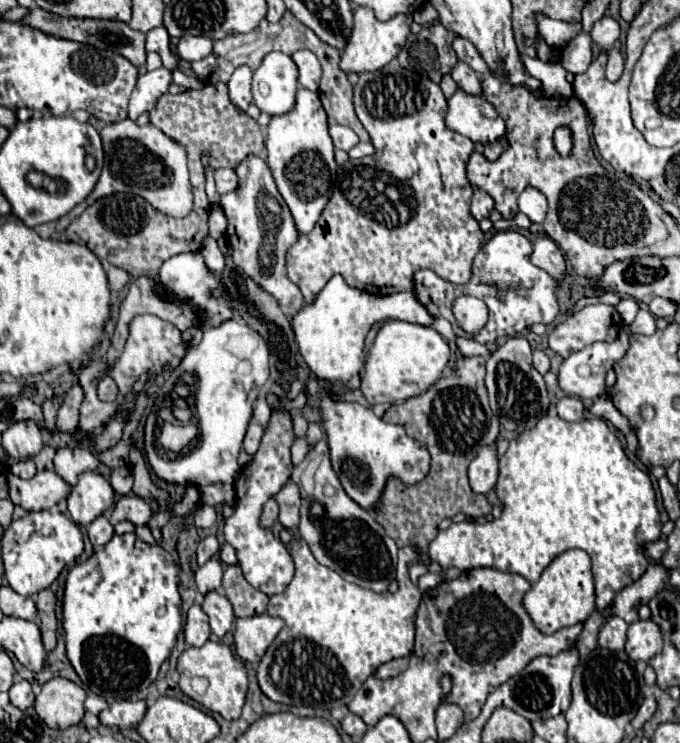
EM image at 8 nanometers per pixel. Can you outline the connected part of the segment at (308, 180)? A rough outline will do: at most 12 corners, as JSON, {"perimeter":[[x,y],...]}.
{"perimeter":[[316,92],[272,116],[266,162],[308,234],[332,194],[334,146]]}

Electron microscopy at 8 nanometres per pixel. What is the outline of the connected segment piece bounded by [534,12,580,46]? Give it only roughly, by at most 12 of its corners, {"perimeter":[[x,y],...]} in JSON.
{"perimeter":[[534,14],[538,34],[548,46],[570,42],[580,24]]}

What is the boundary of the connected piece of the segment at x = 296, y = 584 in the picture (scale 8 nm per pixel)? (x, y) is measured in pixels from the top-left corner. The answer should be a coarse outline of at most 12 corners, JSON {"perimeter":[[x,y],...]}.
{"perimeter":[[292,542],[286,624],[256,668],[280,704],[346,706],[412,654],[422,592],[400,548],[376,594]]}

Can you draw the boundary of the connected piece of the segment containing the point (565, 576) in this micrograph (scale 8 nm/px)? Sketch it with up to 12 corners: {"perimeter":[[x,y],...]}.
{"perimeter":[[566,550],[522,604],[542,634],[594,612],[584,550]]}

